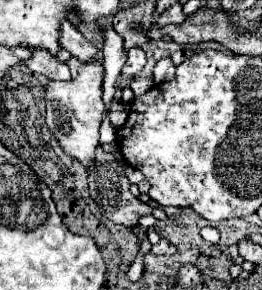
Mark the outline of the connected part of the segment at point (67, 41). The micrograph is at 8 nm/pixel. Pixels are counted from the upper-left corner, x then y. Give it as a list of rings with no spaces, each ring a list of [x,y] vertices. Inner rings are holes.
[[[67,20],[61,23],[59,42],[65,50],[81,62],[93,62],[97,58],[99,49],[87,41],[77,28]]]

